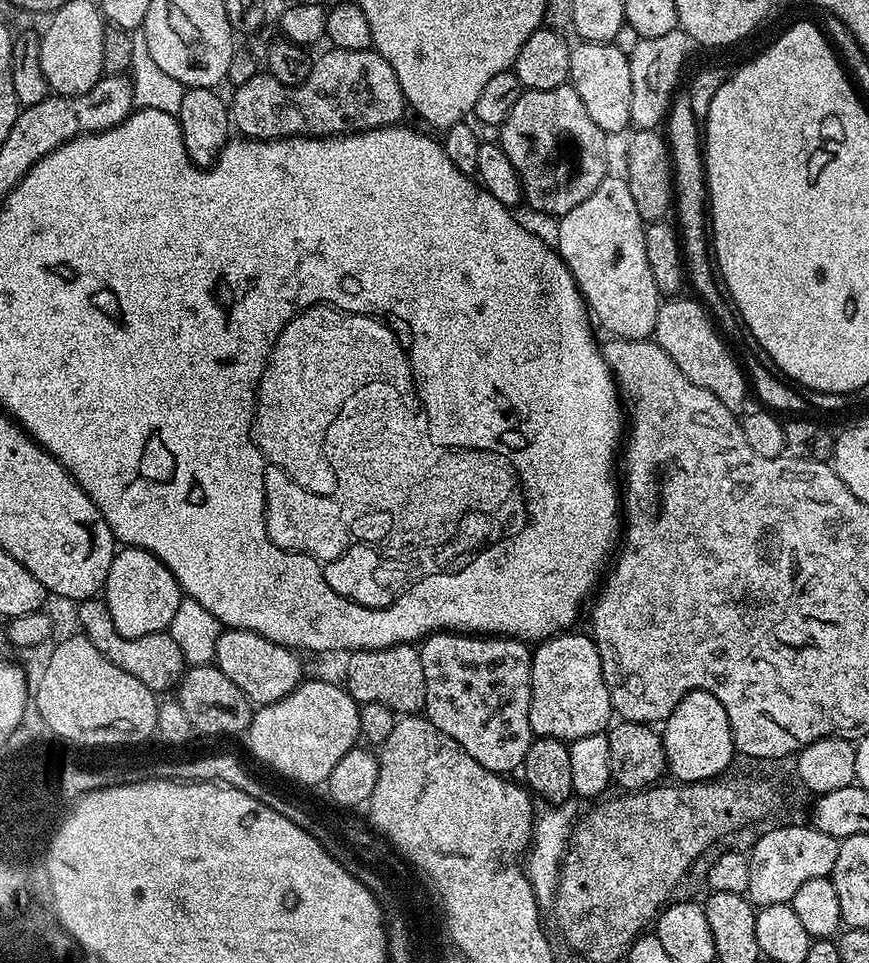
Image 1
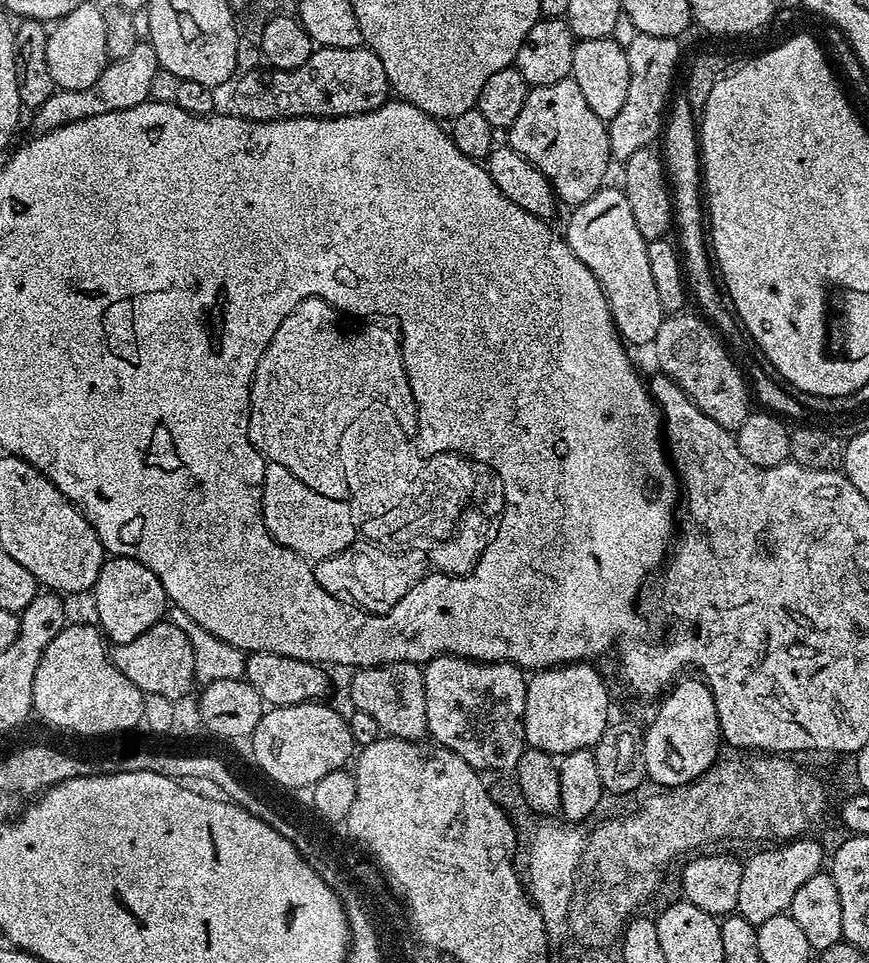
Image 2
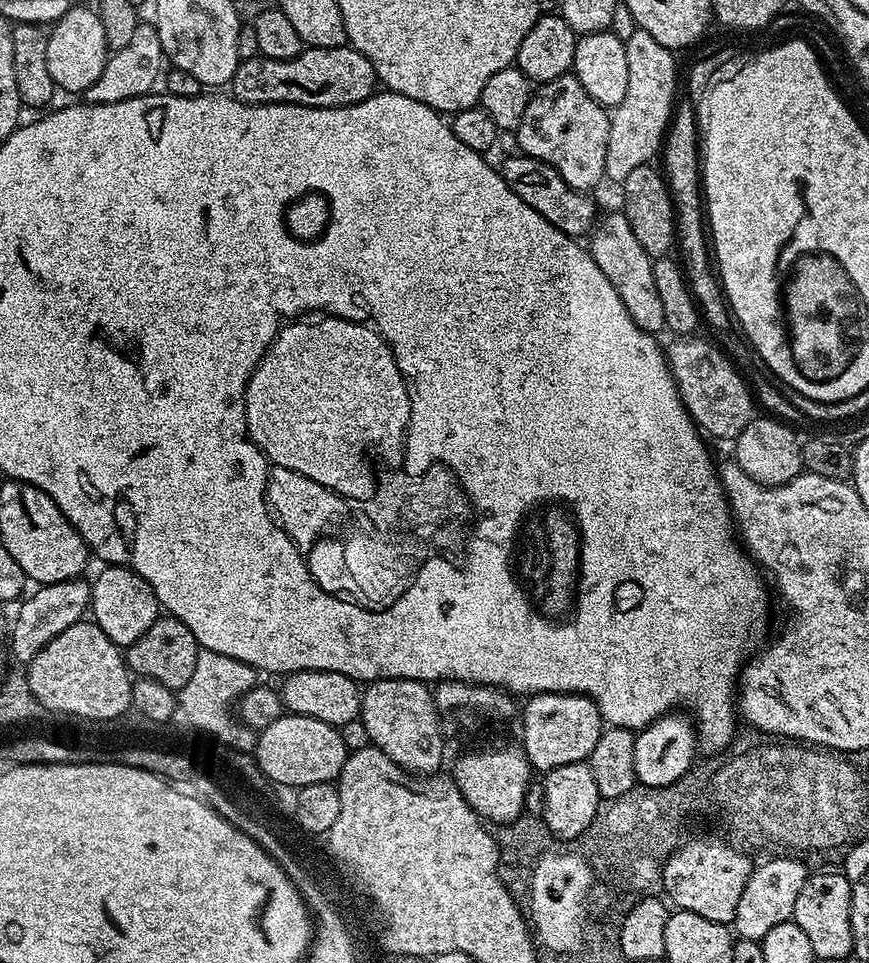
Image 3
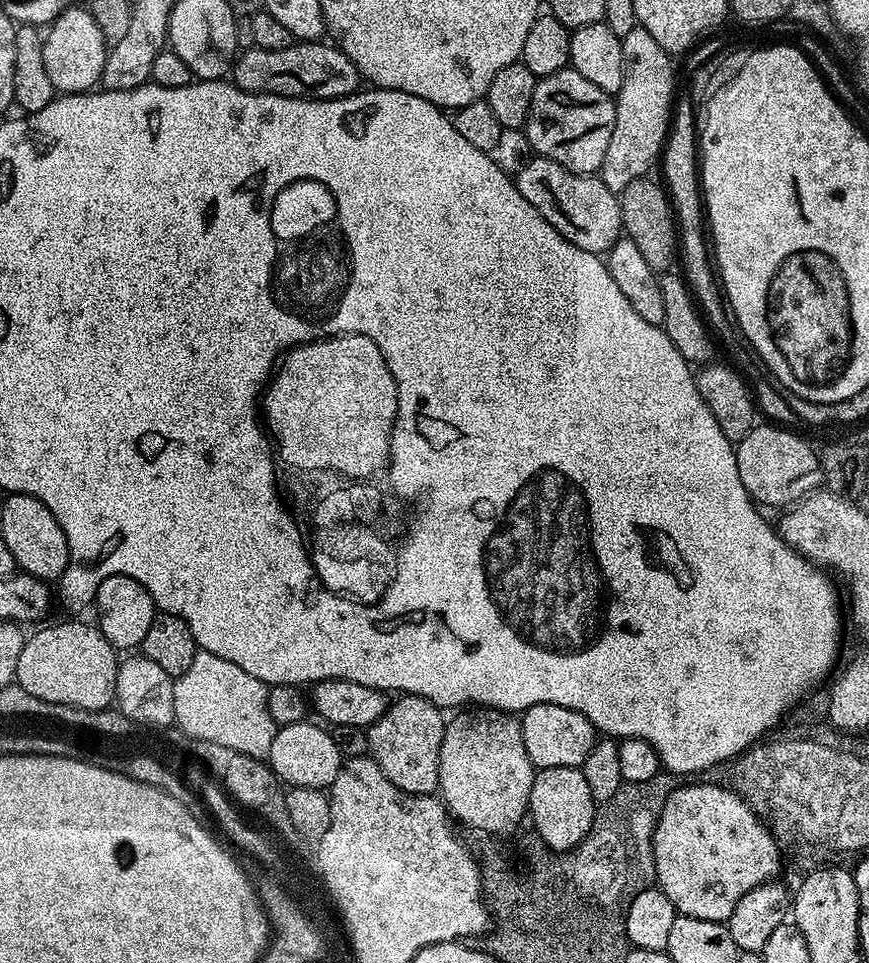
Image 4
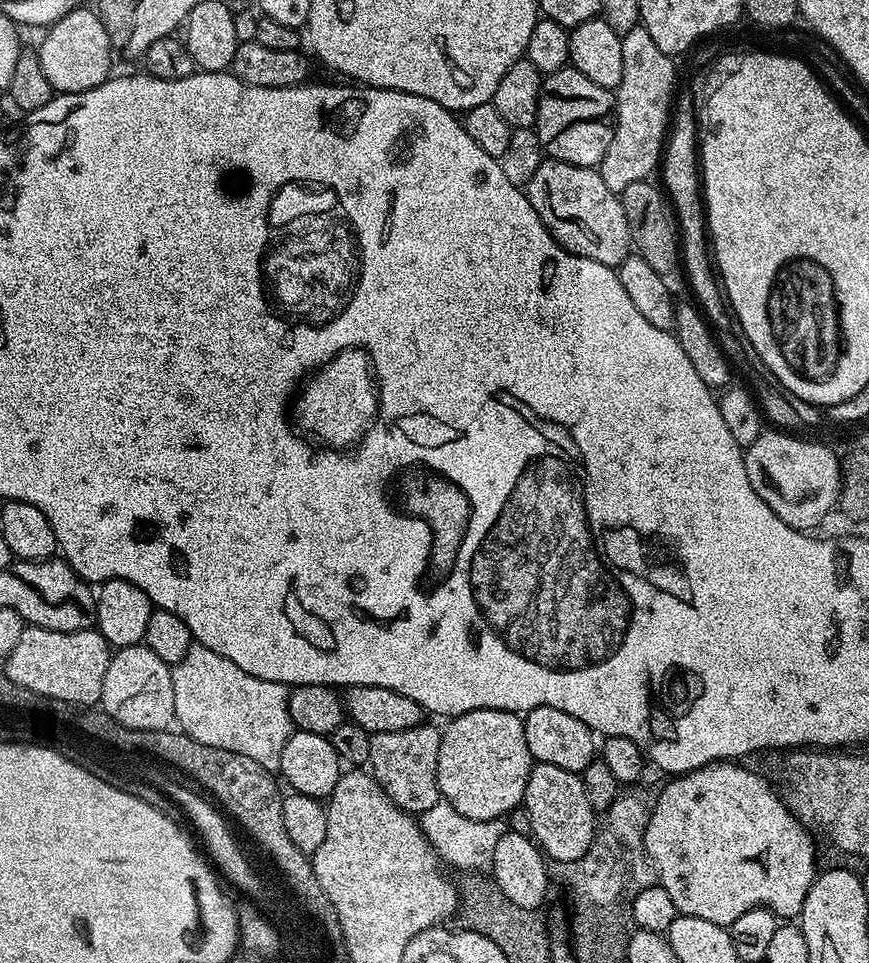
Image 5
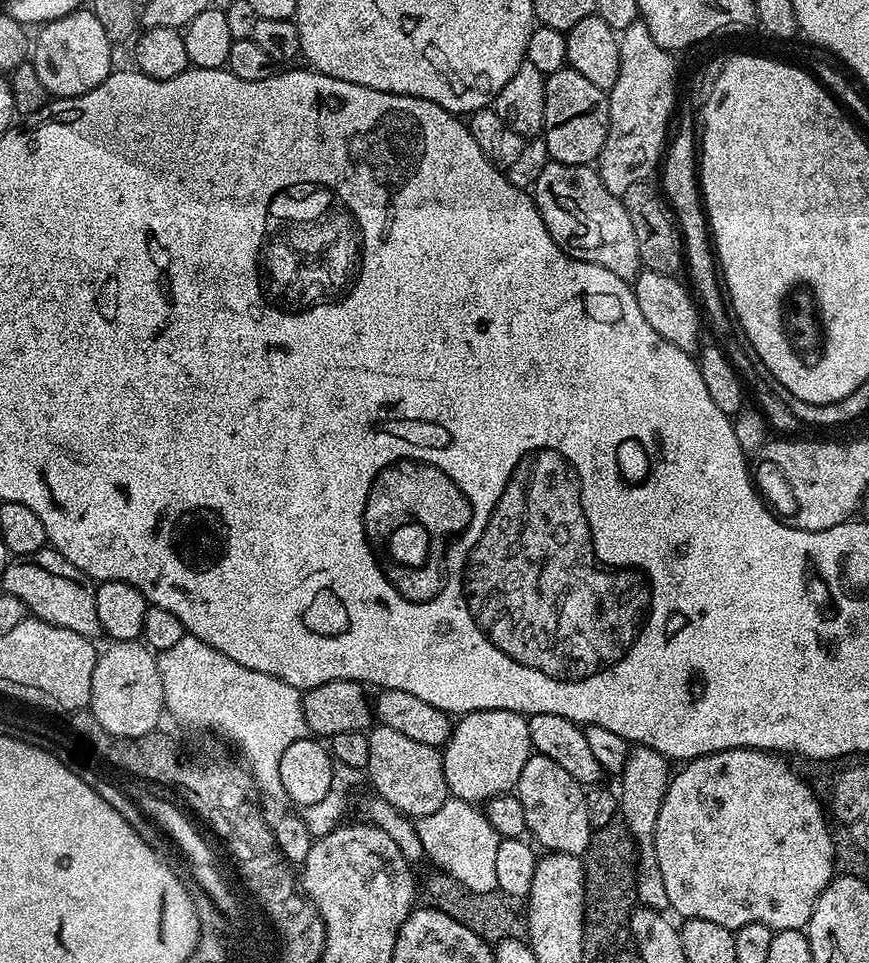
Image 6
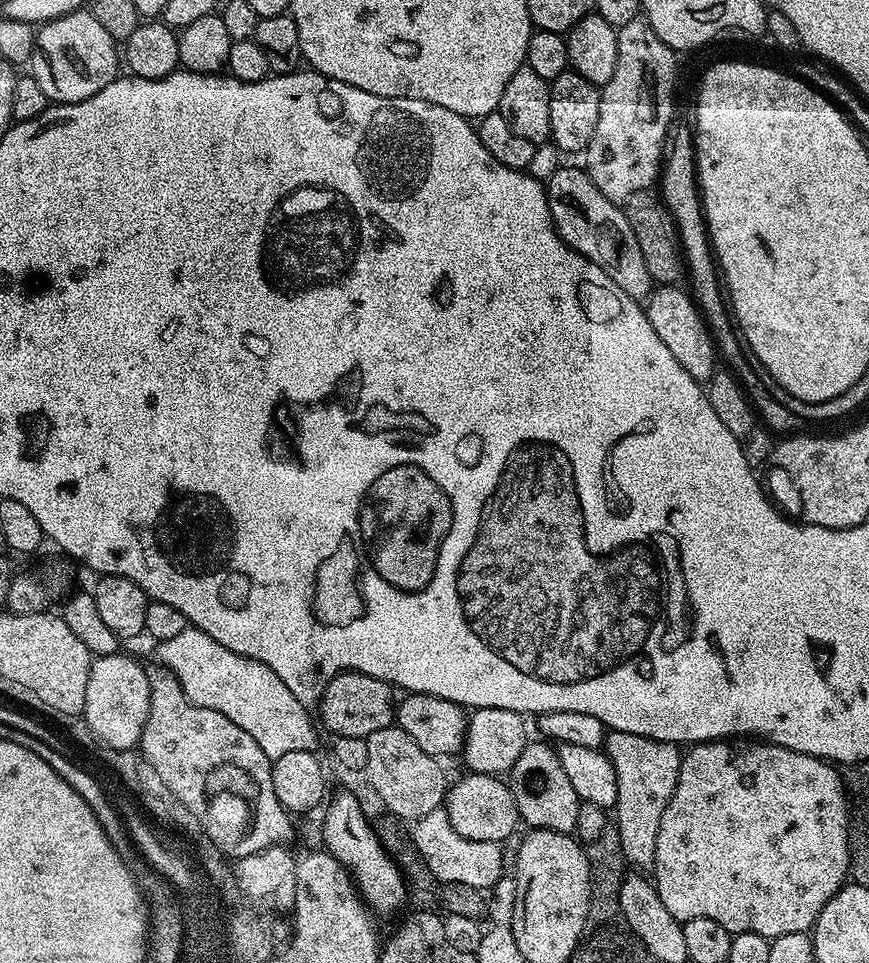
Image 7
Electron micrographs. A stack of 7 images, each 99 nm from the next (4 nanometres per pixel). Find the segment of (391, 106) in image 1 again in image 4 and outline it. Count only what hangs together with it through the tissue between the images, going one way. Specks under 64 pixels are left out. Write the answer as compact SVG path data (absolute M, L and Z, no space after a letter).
M293 42L290 46L286 46L286 50L262 50L255 46L245 48L237 55L231 69L230 80L236 87L241 88L244 92L261 92L262 94L274 94L275 96L289 96L290 98L298 98L301 96L304 100L333 100L334 98L342 98L343 96L351 96L353 92L361 87L362 77L359 70L354 66L354 62L350 62L350 58L346 58L344 51L336 47L335 43L327 42Z

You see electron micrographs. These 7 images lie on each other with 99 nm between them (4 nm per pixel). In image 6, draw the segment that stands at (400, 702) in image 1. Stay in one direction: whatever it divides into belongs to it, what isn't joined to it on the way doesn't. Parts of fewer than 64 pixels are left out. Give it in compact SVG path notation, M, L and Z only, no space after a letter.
M383 726L373 727L368 732L368 741L370 762L366 775L376 787L375 795L396 807L405 817L432 814L449 798L440 748L426 746L426 742L414 742L414 738L406 738L406 734L398 734L398 730Z

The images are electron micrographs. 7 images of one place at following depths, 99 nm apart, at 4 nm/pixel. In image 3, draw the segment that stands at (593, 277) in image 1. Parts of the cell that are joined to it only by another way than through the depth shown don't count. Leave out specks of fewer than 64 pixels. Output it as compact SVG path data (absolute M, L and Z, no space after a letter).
M620 210L610 213L609 216L601 215L591 229L591 236L592 241L587 241L586 244L588 253L592 255L594 262L598 262L598 270L602 270L602 274L606 274L606 278L610 278L610 286L614 286L614 290L618 290L618 298L622 298L622 306L626 306L630 318L634 318L634 322L642 330L653 334L663 333L666 313L662 310L662 298L658 298L658 286L654 286L653 257L648 256L646 250L642 250L642 242L638 242L638 238L634 238L634 230L630 230L627 216Z

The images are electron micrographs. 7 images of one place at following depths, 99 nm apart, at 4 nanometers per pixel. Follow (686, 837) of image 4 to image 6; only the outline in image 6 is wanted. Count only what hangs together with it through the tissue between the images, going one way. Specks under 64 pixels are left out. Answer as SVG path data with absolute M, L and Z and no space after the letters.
M731 748L699 756L697 760L687 761L681 767L684 769L677 776L675 773L669 779L662 810L658 810L653 846L656 847L658 870L661 872L663 885L666 886L669 898L668 908L676 911L680 918L684 920L706 918L706 922L718 922L718 926L726 926L733 930L751 924L770 926L777 932L807 929L810 914L814 914L814 906L818 902L822 890L826 890L826 886L837 871L836 848L832 845L832 832L828 829L829 817L826 812L826 817L824 817L824 812L820 809L819 798L812 793L811 786L784 760L787 759L783 755L771 750Z

